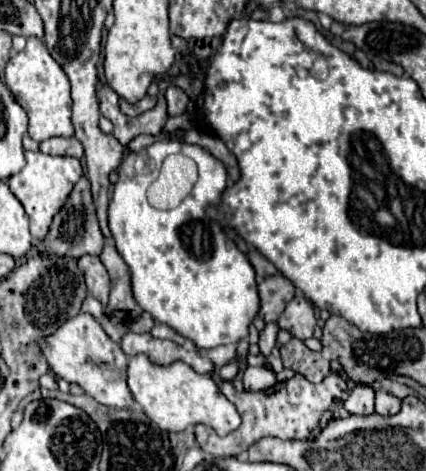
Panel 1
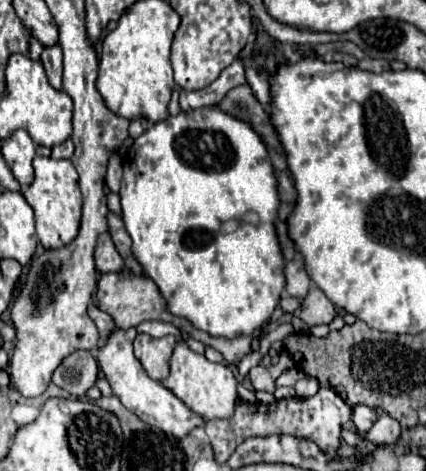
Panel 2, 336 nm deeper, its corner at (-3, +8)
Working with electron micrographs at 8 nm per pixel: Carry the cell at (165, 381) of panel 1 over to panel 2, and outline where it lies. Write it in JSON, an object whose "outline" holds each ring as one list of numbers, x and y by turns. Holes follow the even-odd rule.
{"outline":[[177,343,171,357,169,377,161,381,163,387,173,391,193,413,203,419,229,419,233,415,235,399,237,399,237,381,233,371,223,363,211,363,205,355,191,351,185,343]]}

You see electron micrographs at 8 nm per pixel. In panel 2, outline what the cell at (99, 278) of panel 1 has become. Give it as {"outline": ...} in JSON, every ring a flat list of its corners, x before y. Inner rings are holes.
{"outline":[[103,233,97,239,95,265,97,265,99,273,111,273,111,271,121,271,123,269,123,259,117,253,117,249,115,249,109,233]]}

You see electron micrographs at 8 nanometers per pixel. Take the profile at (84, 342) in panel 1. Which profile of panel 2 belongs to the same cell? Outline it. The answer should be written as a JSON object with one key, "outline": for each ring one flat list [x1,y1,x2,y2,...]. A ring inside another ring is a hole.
{"outline":[[127,329,127,331,111,331,107,341,97,349,97,361,99,361,99,369,105,373,105,379,109,381,113,395,119,397,119,401,131,411,135,413,139,419,143,419,145,423,159,427,161,431,167,431,171,435,175,435,177,439,185,437,193,427,203,425,205,421,201,417,197,417,191,409,185,407,183,401,179,401,169,389,165,389,159,381,153,381,145,369,141,367,141,363,135,359,133,355,133,339,135,339,135,329]]}

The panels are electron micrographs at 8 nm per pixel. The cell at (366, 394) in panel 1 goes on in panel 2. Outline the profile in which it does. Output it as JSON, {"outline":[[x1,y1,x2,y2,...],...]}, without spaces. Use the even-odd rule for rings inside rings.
{"outline":[[367,405,353,407,353,423,359,433,367,433,373,427,375,419,377,419,377,411,373,407,367,407]]}

